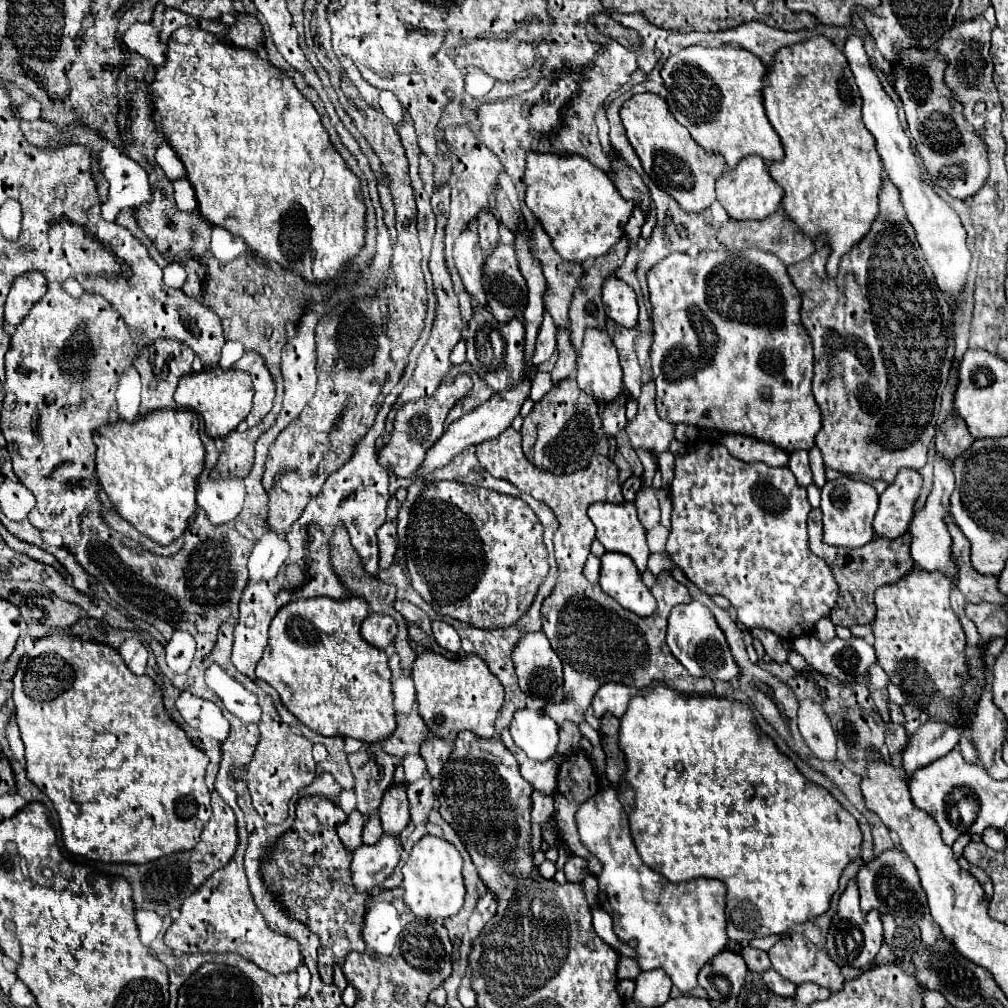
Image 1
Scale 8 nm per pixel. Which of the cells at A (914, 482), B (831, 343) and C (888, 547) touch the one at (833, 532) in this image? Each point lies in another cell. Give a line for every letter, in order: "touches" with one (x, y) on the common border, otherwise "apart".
A: touches (874, 516)
B: touches (854, 477)
C: touches (834, 545)

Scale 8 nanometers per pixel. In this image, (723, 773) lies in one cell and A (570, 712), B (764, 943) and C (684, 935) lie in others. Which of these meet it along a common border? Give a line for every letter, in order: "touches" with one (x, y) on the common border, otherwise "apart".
A: touches (672, 689)
B: touches (767, 935)
C: touches (665, 876)

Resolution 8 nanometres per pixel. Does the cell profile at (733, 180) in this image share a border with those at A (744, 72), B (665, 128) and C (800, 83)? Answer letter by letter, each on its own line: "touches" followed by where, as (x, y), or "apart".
A: touches (747, 156)
B: touches (716, 183)
C: touches (775, 181)

